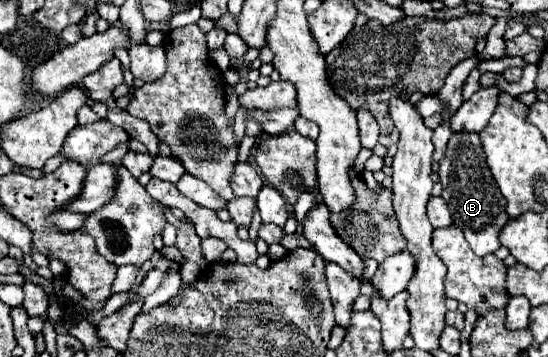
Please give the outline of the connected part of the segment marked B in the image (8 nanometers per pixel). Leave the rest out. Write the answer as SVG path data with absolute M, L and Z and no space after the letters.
M476 132L452 134L448 148L444 152L444 158L438 162L438 174L440 174L440 184L442 184L442 198L450 206L454 226L462 228L470 248L478 256L496 252L500 248L498 234L510 216L506 214L506 200L500 194L494 178L490 176L490 168L482 152L480 136Z

